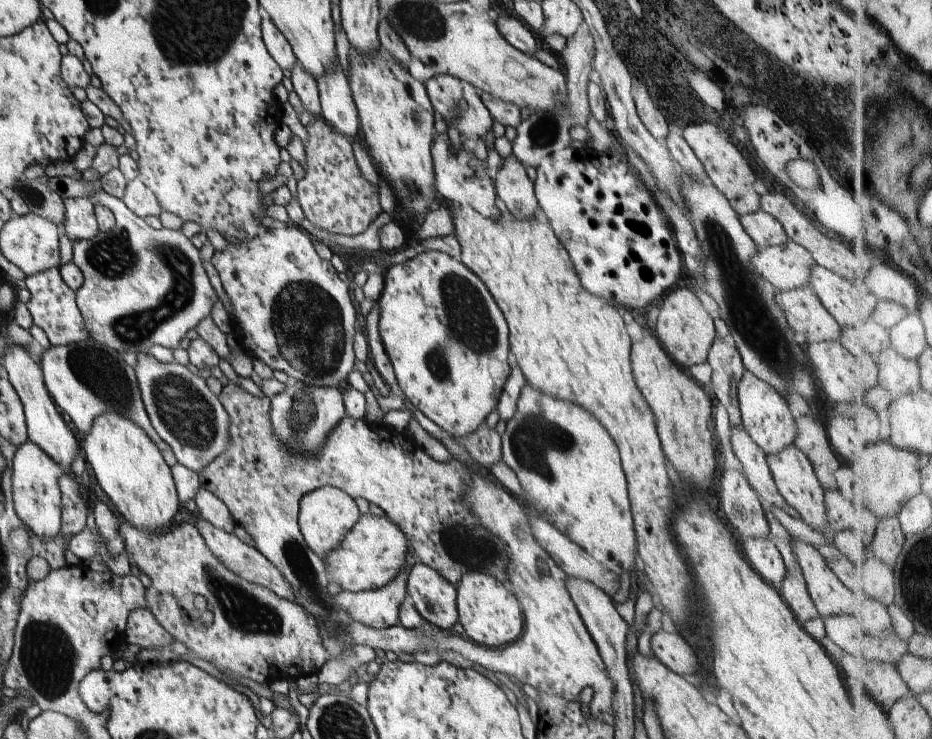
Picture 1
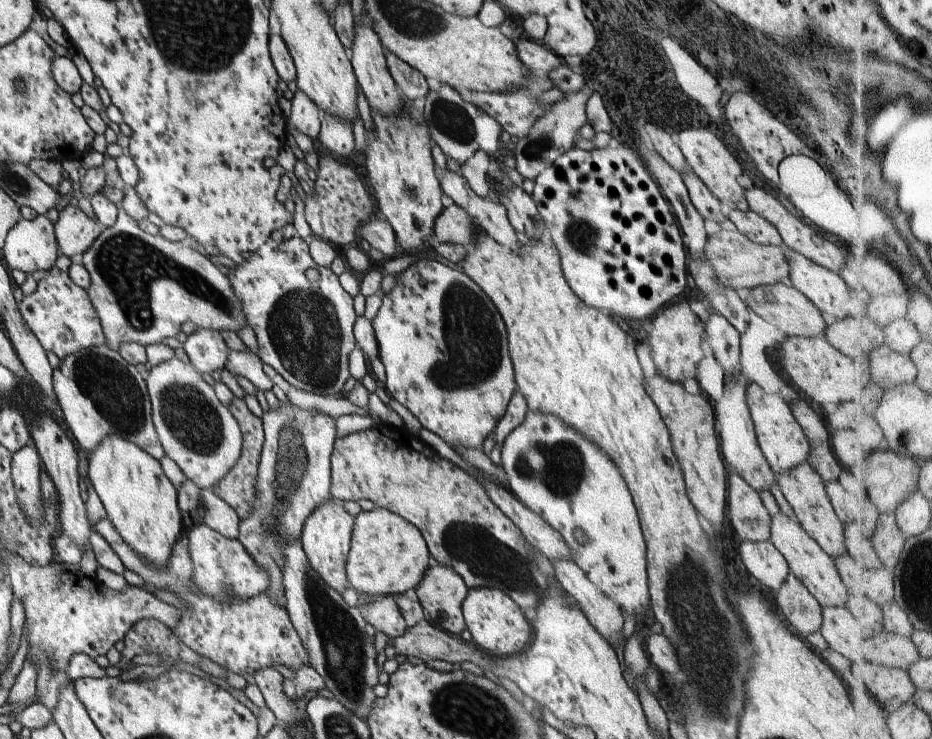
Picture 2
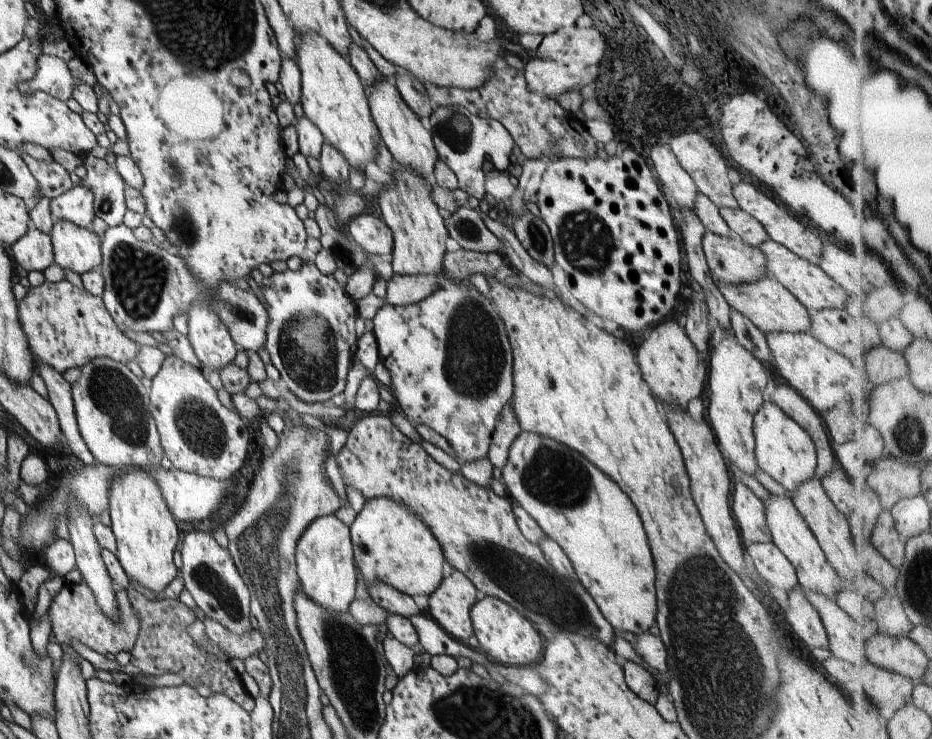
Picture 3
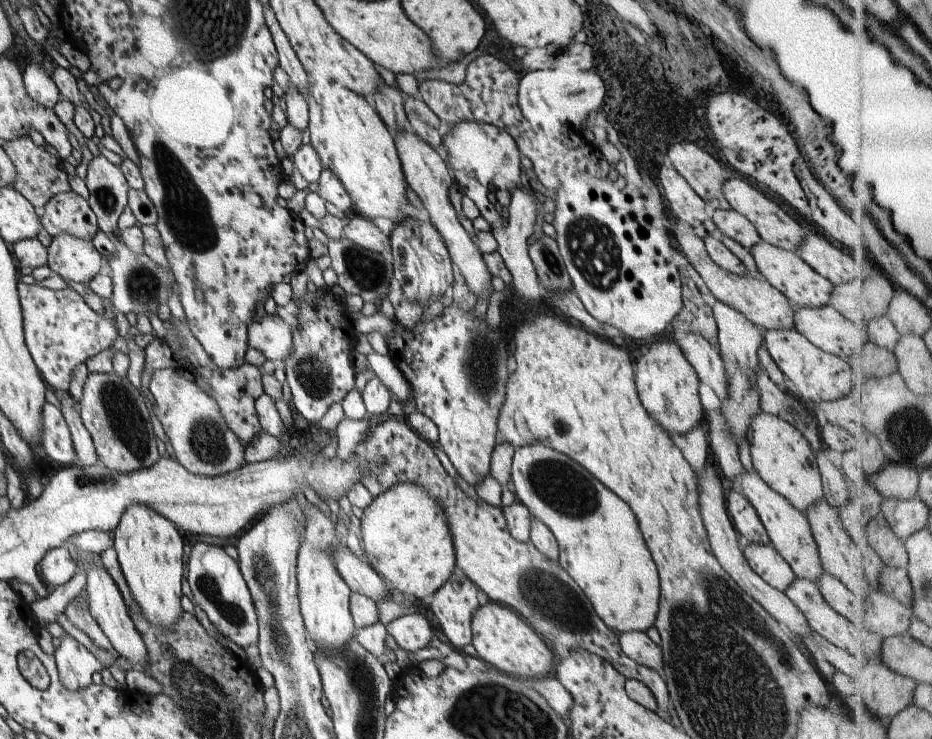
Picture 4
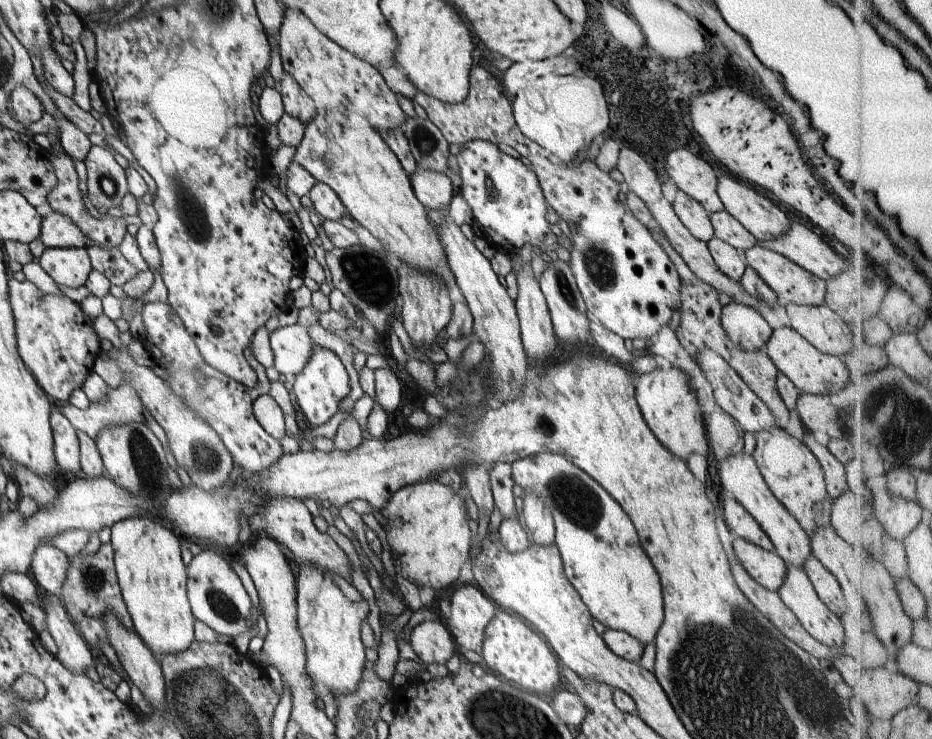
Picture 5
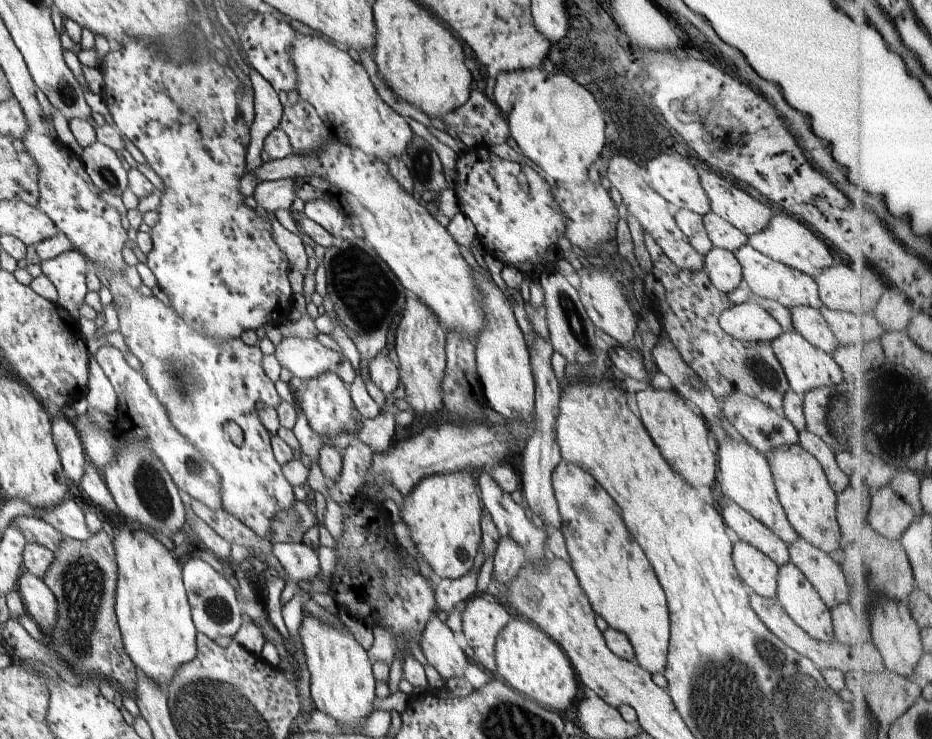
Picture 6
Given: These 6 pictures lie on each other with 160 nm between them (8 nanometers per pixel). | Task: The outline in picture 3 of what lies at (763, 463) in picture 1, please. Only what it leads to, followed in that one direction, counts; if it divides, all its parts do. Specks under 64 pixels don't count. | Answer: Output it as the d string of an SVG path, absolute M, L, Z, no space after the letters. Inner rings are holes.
M720 330L711 345L710 359L710 403L708 420L717 439L724 458L731 466L742 470L746 475L755 476L759 466L755 457L755 436L753 435L753 418L764 402L763 390L769 381L760 360L746 350L734 334Z

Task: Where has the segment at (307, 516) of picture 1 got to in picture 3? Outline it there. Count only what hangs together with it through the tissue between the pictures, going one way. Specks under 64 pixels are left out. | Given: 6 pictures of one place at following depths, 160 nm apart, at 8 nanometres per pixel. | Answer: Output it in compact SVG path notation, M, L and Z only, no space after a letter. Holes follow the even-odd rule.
M336 515L314 519L297 544L297 573L302 590L331 612L346 612L356 592L356 567L349 526Z

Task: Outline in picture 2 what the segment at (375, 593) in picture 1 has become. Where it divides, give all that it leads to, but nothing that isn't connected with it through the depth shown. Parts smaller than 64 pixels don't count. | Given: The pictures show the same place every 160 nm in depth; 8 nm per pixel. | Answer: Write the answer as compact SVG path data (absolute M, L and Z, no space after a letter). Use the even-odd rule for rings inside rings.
M384 595L380 600L372 600L360 606L359 611L366 622L384 632L390 639L404 634L408 628L395 601L395 595Z

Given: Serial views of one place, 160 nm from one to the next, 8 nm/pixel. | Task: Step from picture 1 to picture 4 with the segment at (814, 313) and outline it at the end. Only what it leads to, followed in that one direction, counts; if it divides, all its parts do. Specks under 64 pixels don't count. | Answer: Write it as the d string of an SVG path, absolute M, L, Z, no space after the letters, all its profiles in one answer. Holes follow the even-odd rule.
M678 226L672 228L673 239L678 241L679 248L690 260L692 266L703 278L708 290L718 301L727 304L730 308L741 312L748 320L751 320L758 329L780 329L788 330L795 326L794 305L787 296L784 296L777 288L774 288L768 281L762 281L750 274L735 275L722 270L706 252L703 239L698 237L690 228Z

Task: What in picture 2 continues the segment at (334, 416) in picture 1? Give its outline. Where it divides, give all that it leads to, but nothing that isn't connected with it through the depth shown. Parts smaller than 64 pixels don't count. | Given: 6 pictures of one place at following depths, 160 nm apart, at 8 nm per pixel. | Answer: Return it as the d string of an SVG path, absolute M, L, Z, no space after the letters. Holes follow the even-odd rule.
M279 401L277 408L269 409L261 418L263 441L255 506L253 513L241 520L237 538L268 573L269 588L266 593L284 605L280 547L286 539L300 539L306 517L319 504L332 499L329 488L336 426L335 419L327 413Z

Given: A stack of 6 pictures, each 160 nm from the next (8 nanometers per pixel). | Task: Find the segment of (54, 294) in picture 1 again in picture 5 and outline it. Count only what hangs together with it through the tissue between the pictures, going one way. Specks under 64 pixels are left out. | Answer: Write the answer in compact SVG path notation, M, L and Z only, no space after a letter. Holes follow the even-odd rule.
M13 278L9 283L9 295L11 296L13 315L17 320L17 335L23 361L52 402L68 400L74 390L82 388L87 374L92 371L94 361L102 351L101 340L92 327L94 318L88 317L79 303L68 296L45 293L28 280L21 282Z

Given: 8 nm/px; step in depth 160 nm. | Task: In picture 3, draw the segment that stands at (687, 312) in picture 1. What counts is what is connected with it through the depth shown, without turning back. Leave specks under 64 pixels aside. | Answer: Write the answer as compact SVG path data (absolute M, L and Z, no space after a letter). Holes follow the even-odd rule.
M663 320L652 326L650 336L638 348L638 364L652 394L662 403L687 408L693 398L700 397L706 382L706 365L700 360L697 348L688 338L682 321Z

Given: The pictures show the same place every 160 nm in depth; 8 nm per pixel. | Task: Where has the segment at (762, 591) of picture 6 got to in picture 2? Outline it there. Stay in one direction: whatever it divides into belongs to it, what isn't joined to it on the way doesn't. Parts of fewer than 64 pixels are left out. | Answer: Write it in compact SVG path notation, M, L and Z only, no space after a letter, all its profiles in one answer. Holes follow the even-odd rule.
M743 541L739 547L740 558L748 572L776 592L791 571L788 561L770 541Z

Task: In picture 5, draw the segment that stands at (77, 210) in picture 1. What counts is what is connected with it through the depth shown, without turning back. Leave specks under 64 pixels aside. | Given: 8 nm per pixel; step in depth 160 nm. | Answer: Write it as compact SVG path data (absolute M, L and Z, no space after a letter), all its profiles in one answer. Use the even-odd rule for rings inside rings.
M87 247L47 248L39 263L57 284L78 288L85 284L94 270L86 250Z

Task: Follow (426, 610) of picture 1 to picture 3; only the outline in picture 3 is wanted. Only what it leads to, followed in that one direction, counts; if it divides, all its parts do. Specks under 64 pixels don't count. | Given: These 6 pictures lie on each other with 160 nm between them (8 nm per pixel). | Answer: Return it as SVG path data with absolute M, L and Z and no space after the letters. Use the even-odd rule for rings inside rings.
M455 569L450 576L443 576L436 590L428 595L430 618L462 642L474 635L470 611L480 596L472 581Z

